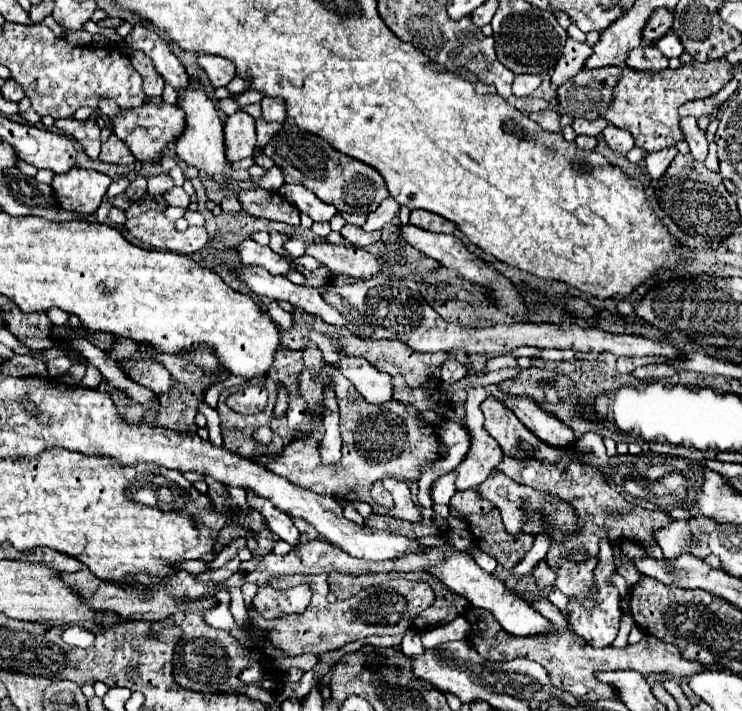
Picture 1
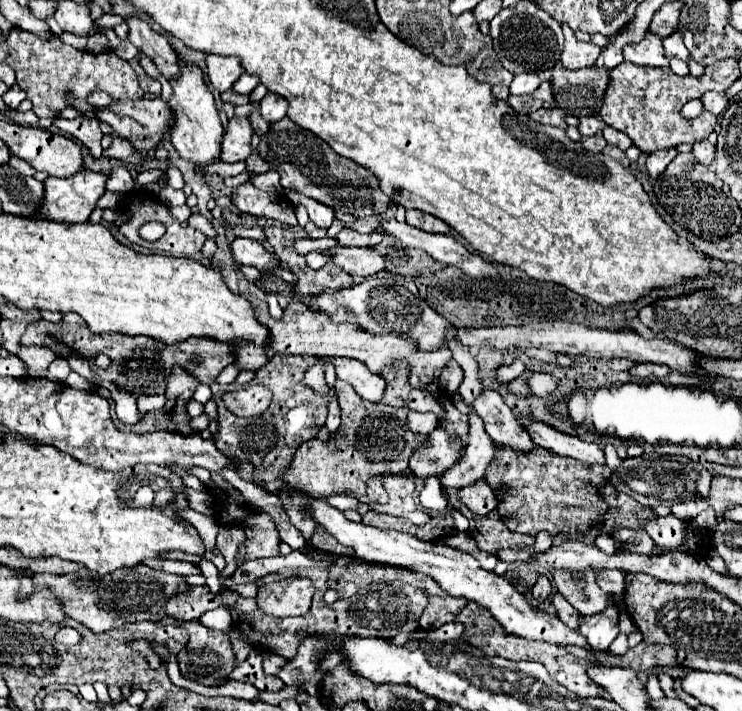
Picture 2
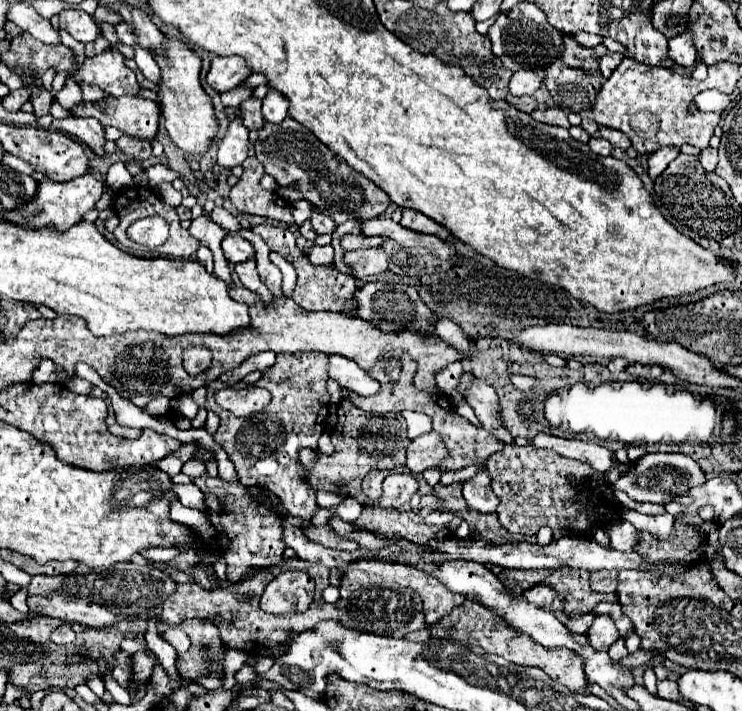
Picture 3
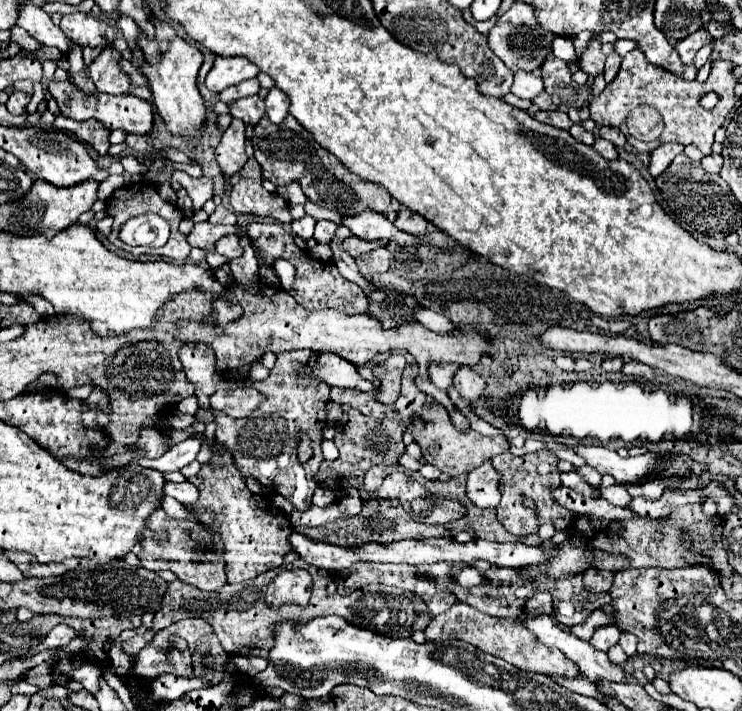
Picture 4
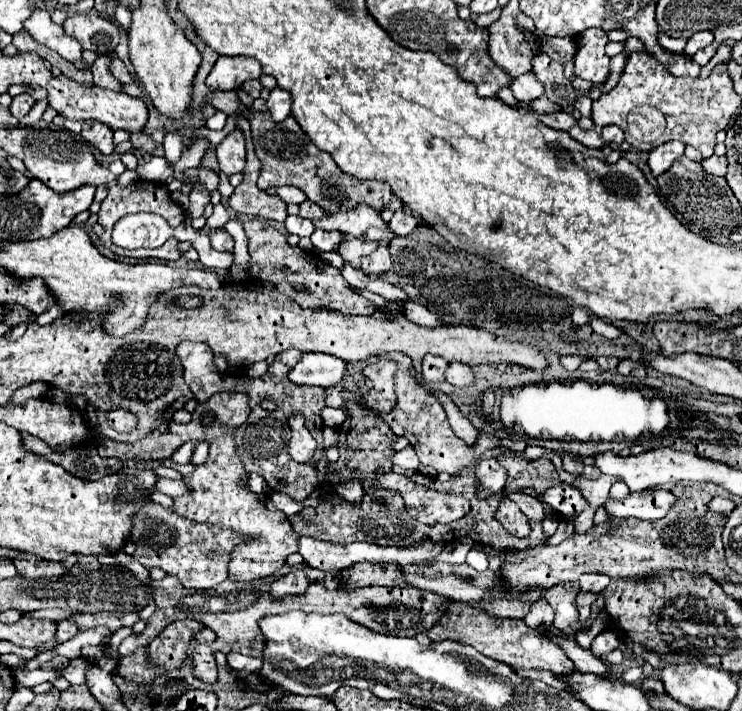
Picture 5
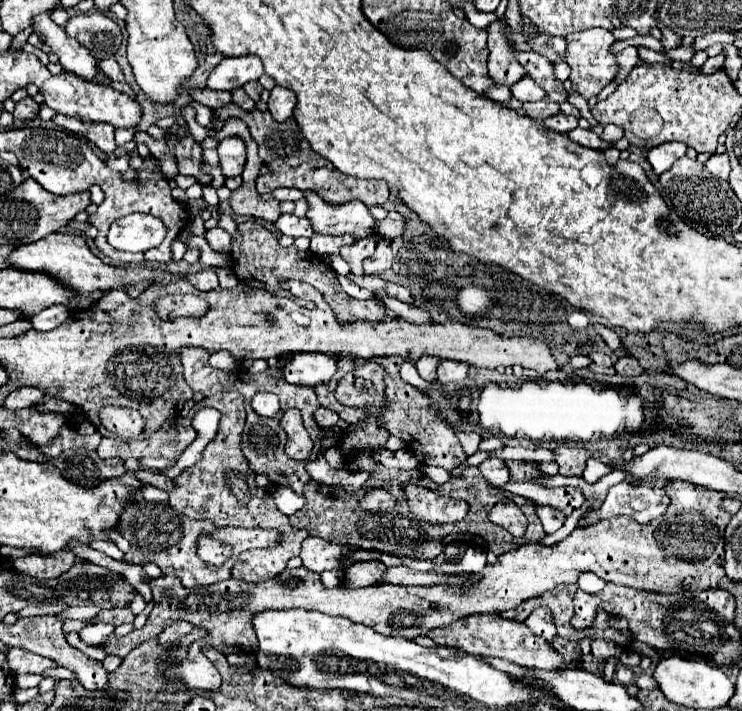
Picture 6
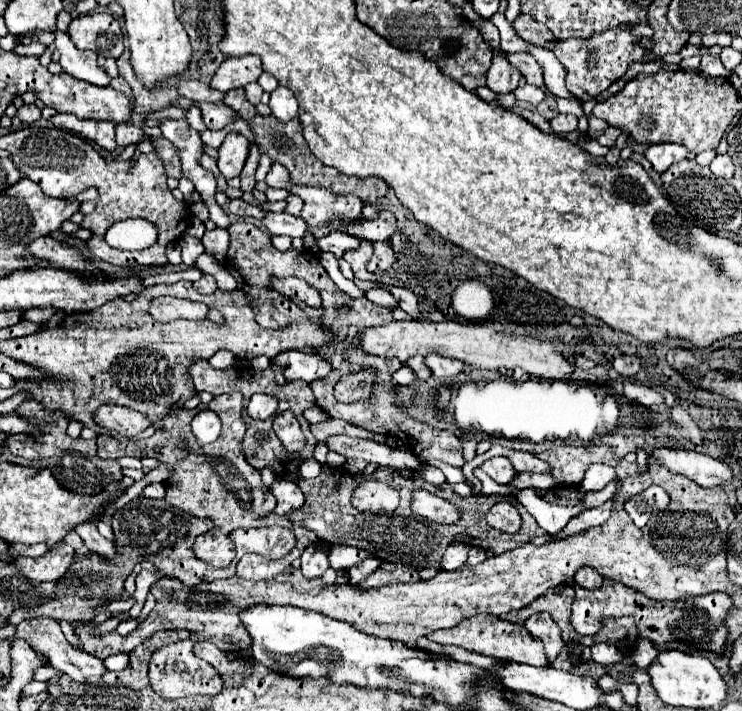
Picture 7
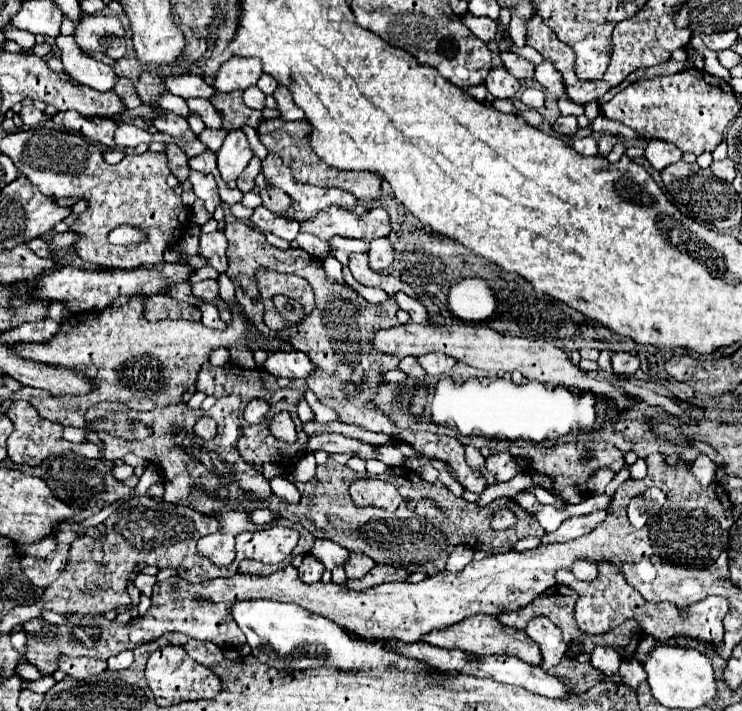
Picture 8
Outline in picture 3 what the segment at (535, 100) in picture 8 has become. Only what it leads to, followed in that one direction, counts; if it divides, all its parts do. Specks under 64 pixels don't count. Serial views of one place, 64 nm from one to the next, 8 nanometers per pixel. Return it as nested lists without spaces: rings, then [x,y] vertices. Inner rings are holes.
[[[516,72],[510,80],[510,94],[514,96],[534,96],[542,86],[542,78],[536,72]]]

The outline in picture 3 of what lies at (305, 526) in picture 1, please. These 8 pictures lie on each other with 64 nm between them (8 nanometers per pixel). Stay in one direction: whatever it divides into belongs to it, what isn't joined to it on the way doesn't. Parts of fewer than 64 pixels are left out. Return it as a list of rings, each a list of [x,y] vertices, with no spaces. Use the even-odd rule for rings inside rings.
[[[318,352],[278,354],[276,364],[256,382],[260,388],[266,388],[272,394],[272,400],[262,412],[246,418],[238,418],[222,410],[214,402],[214,388],[206,386],[206,410],[220,416],[220,428],[214,434],[214,440],[230,456],[240,482],[244,486],[258,486],[276,494],[292,516],[302,518],[304,526],[310,524],[308,520],[318,506],[314,488],[306,482],[306,468],[298,462],[298,450],[304,446],[318,450],[318,438],[328,420],[330,392],[326,388],[326,360],[328,356]]]

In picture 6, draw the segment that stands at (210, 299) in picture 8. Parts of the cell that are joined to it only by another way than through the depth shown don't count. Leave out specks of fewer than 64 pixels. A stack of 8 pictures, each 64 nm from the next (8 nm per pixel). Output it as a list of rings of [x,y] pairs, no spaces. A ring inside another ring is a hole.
[[[200,270],[196,274],[188,274],[184,276],[190,284],[194,284],[194,288],[202,290],[202,292],[208,292],[208,290],[214,290],[218,288],[218,278],[214,274],[214,270]]]

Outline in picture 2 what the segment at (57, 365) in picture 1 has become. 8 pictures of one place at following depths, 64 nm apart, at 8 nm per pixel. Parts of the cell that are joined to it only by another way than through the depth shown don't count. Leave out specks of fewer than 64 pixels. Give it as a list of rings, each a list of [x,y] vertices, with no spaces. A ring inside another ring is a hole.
[[[56,358],[50,368],[48,368],[48,378],[50,380],[58,380],[58,382],[64,382],[66,380],[66,372],[68,372],[68,364],[62,362],[62,358]]]

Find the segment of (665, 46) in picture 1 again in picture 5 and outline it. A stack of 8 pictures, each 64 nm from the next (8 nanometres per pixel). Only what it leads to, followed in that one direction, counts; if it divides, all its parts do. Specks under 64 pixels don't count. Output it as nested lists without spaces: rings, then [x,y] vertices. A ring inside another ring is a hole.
[[[706,30],[706,32],[698,32],[698,34],[694,34],[694,36],[688,40],[684,52],[686,52],[688,56],[694,56],[698,50],[706,48],[706,46],[712,44],[712,42],[714,42],[714,34],[712,34],[710,30]]]

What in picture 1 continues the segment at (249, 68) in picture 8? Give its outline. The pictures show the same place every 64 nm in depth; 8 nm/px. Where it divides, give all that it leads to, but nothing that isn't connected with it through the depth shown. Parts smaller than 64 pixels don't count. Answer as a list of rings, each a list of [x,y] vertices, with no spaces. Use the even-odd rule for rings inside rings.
[[[202,54],[198,58],[198,66],[208,74],[214,88],[226,86],[236,76],[234,62],[222,58],[222,56],[206,56],[206,54]]]

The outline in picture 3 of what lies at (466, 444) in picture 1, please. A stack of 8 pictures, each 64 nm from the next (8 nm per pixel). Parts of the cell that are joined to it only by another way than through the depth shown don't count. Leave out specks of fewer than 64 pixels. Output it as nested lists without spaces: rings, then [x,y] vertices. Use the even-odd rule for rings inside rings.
[[[428,432],[424,436],[418,436],[410,446],[406,454],[406,468],[414,474],[424,472],[426,468],[438,468],[440,458],[446,456],[446,448],[442,446],[442,438],[438,438],[434,432]]]

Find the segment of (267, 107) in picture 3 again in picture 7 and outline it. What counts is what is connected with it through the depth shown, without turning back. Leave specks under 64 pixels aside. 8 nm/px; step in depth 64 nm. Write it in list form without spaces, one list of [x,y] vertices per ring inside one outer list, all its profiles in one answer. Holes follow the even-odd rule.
[[[278,86],[272,96],[270,96],[270,108],[272,108],[272,114],[280,120],[280,122],[288,122],[298,116],[298,104],[296,104],[296,98],[294,94],[284,88],[284,86]]]

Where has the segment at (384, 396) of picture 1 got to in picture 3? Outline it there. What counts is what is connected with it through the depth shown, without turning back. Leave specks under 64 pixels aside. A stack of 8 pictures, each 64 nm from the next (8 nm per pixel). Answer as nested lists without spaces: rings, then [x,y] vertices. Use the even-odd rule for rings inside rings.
[[[330,356],[328,360],[328,376],[336,380],[340,386],[360,394],[360,396],[372,396],[380,390],[380,384],[368,376],[356,362],[350,362],[342,356]]]

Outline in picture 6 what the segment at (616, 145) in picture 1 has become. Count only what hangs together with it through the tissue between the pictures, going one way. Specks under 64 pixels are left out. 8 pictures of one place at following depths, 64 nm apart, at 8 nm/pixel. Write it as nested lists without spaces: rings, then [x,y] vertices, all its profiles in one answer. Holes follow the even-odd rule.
[[[612,124],[604,126],[604,132],[600,134],[600,138],[602,138],[604,142],[608,142],[608,144],[618,142],[622,136],[624,136],[624,130],[622,130],[622,128],[618,128],[618,126],[612,126]]]

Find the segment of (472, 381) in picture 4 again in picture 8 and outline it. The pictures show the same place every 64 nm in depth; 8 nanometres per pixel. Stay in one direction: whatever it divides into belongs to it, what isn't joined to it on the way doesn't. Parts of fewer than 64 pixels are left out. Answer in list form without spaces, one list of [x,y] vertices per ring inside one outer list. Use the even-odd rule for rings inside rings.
[[[430,352],[430,354],[424,354],[424,356],[418,356],[418,364],[424,368],[426,374],[442,376],[448,370],[452,370],[456,360],[446,356],[446,354],[442,354],[442,352]]]

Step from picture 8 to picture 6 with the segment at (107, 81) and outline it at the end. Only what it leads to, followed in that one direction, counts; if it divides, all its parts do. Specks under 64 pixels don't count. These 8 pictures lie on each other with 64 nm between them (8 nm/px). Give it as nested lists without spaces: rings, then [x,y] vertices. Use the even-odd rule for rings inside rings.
[[[40,14],[32,28],[36,34],[46,36],[46,46],[50,46],[50,50],[58,56],[58,62],[66,72],[90,82],[98,82],[96,58],[90,54],[90,50],[74,42],[74,38],[68,38],[66,32],[56,26],[48,14]]]

